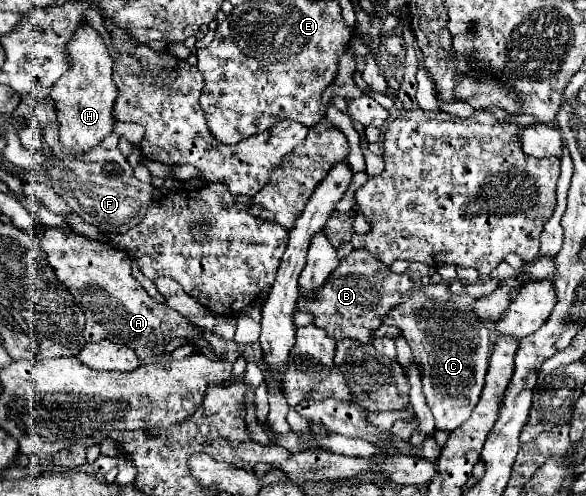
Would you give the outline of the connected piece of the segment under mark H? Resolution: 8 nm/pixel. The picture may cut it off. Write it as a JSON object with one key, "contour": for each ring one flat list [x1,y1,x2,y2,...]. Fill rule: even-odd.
{"contour":[[82,25,74,39,68,43,70,69,62,75,50,97,56,101,56,115,60,121,60,143,72,153,86,153,102,143,114,131,114,101,116,101,116,85,112,81,112,59,106,53,102,37,90,27]]}

